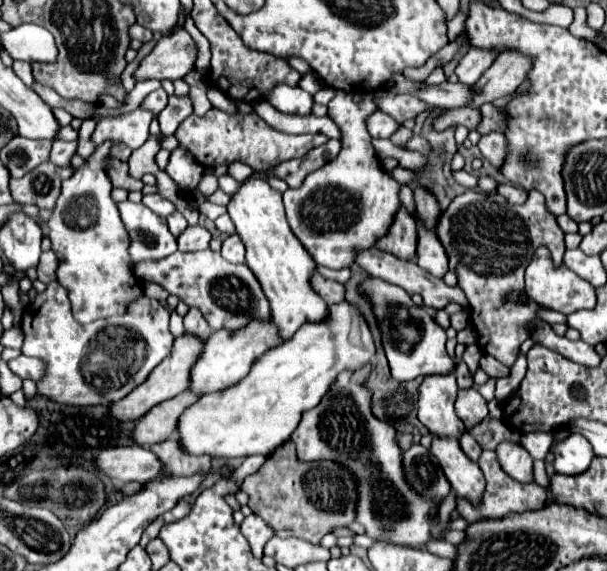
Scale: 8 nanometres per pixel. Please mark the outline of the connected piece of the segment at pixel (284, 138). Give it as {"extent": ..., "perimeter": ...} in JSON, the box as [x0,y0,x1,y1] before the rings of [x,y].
{"extent":[175,109,329,171],"perimeter":[[[209,109],[205,113],[205,117],[197,117],[197,115],[189,115],[175,131],[175,137],[179,141],[179,147],[187,149],[195,161],[203,163],[211,163],[205,167],[217,167],[217,165],[229,165],[235,161],[241,161],[249,167],[253,167],[255,171],[267,171],[275,165],[279,165],[281,161],[293,159],[293,157],[301,157],[305,155],[309,149],[319,147],[323,143],[329,141],[329,137],[325,135],[289,135],[289,133],[281,133],[273,127],[269,127],[261,117],[257,117],[257,113],[225,113],[219,109]]]}

